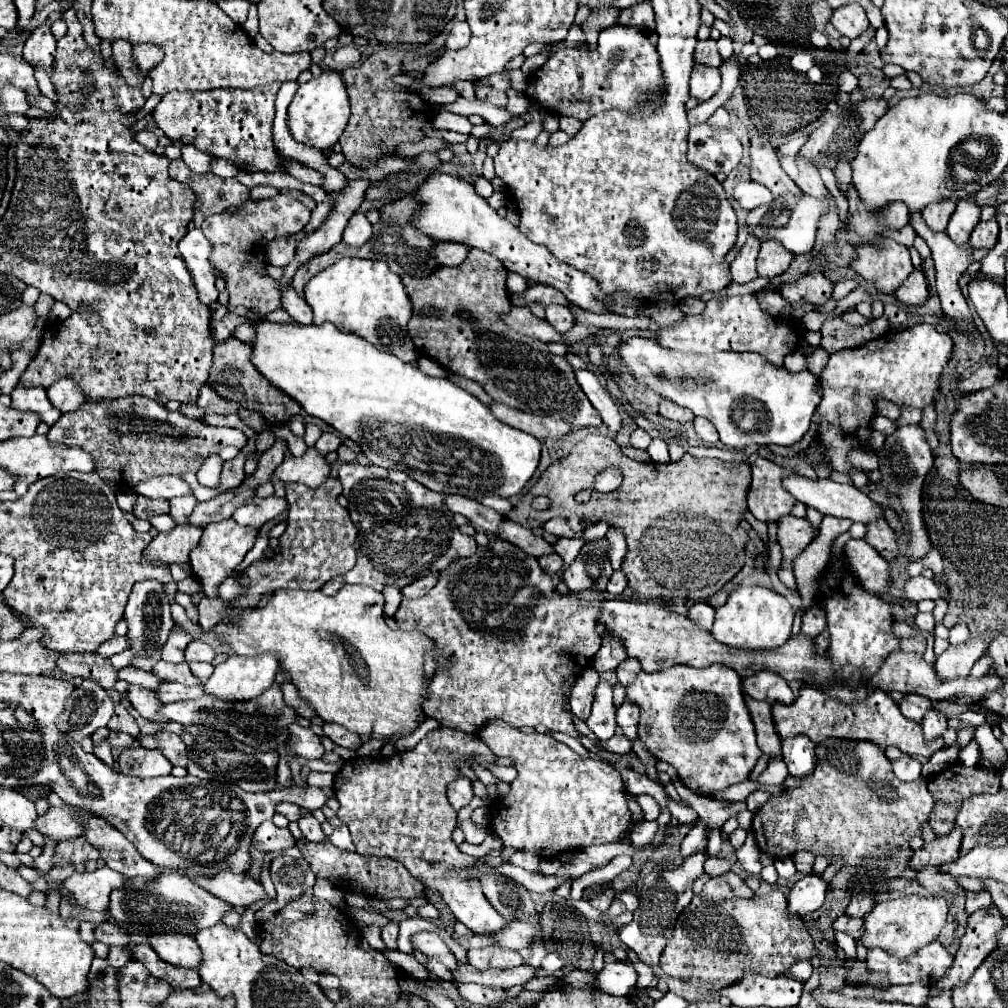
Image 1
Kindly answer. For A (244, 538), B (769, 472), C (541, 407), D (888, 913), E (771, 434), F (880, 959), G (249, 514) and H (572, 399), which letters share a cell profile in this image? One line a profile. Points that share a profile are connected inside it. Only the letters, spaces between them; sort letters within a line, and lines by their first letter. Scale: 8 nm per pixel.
A
B
C H
D
E
F
G

